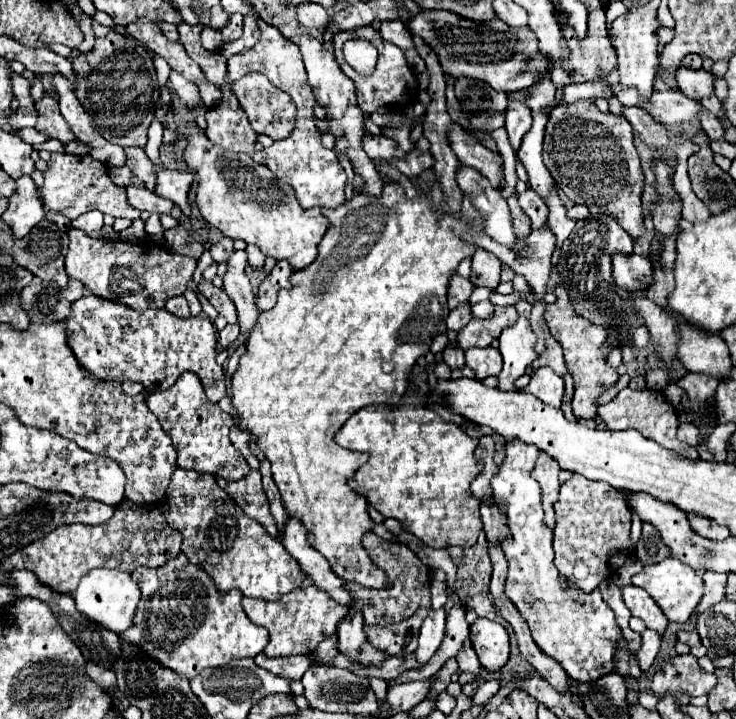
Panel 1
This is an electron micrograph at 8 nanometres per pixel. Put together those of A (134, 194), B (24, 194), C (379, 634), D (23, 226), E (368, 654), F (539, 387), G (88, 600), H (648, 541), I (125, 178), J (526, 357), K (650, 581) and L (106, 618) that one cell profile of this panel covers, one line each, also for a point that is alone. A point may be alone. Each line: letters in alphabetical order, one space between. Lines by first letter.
A
B D
C
E
F
G L
H
I
J
K

